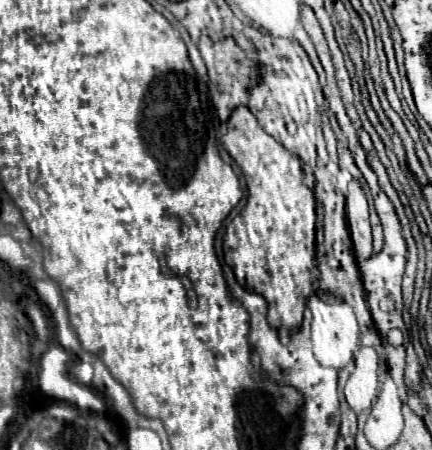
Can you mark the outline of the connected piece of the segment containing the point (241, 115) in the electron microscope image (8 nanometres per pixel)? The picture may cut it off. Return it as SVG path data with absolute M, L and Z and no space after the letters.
M237 107L220 142L237 161L247 189L247 205L226 227L224 260L233 265L241 287L267 299L267 321L273 327L295 331L303 321L305 303L313 291L313 257L315 257L315 197L303 183L299 157L289 153L279 141L267 135L247 107Z

